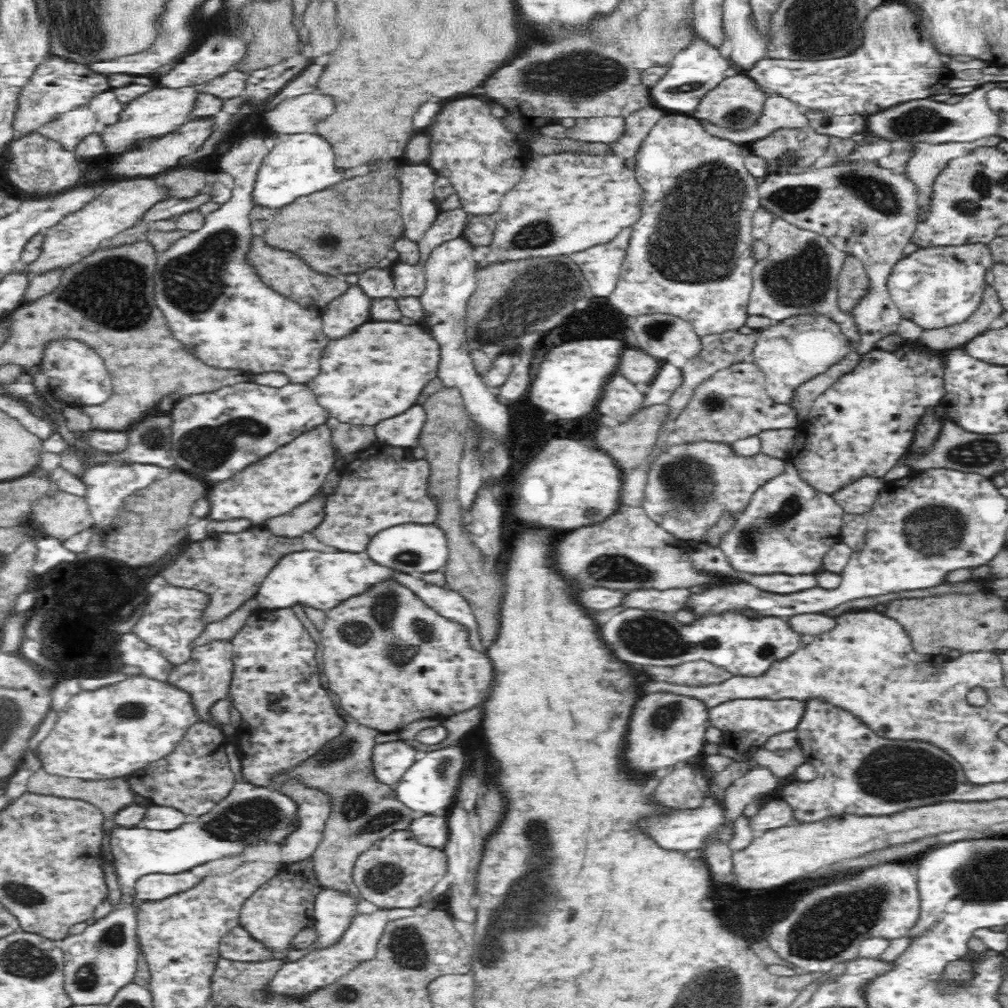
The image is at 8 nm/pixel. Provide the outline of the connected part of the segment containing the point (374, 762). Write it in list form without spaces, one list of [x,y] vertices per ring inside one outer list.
[[[406,742],[376,744],[371,748],[369,762],[376,783],[396,786],[415,761],[417,749]]]

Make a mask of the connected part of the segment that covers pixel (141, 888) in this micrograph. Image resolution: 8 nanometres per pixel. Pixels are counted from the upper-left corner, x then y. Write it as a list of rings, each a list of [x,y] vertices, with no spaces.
[[[184,871],[173,875],[150,874],[142,876],[136,884],[136,896],[138,900],[162,900],[167,896],[184,889],[192,888],[199,880],[192,871]]]

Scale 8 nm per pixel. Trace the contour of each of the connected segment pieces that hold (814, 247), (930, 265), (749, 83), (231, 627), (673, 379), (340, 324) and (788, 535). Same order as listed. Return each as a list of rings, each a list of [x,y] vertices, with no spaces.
[[[775,217],[774,223],[763,241],[769,246],[769,251],[762,260],[754,263],[751,272],[753,287],[749,295],[747,316],[764,316],[766,319],[777,322],[790,318],[796,313],[826,313],[836,320],[850,341],[858,342],[859,332],[851,319],[851,314],[840,310],[841,306],[838,303],[838,275],[842,263],[848,259],[848,254],[842,249],[836,248],[826,236],[793,226],[782,217]]]
[[[986,242],[922,248],[894,265],[887,288],[902,317],[926,330],[946,328],[964,322],[978,310],[986,290],[986,274],[994,263]]]
[[[734,74],[728,76],[710,90],[698,104],[698,108],[692,112],[694,118],[698,120],[708,120],[714,126],[726,126],[726,128],[744,130],[754,125],[762,114],[762,107],[766,100],[765,92],[759,84],[750,76],[744,74]]]
[[[255,597],[245,600],[234,612],[230,613],[227,617],[218,619],[217,621],[208,622],[204,632],[194,640],[192,650],[196,646],[208,644],[212,640],[229,640],[232,641],[236,632],[245,623],[246,618],[254,611],[257,606]]]
[[[662,364],[656,376],[647,386],[647,391],[643,393],[640,409],[650,406],[662,405],[672,396],[672,393],[682,384],[683,373],[681,369],[674,365]]]
[[[352,284],[346,293],[320,313],[323,331],[329,340],[340,340],[344,336],[350,336],[358,326],[371,320],[369,308],[372,300],[364,295],[360,287]]]
[[[786,459],[783,471],[767,480],[751,496],[750,502],[738,514],[736,526],[720,540],[720,548],[736,571],[755,575],[816,574],[822,570],[824,556],[841,541],[844,515],[845,510],[831,495],[806,483],[796,465]]]

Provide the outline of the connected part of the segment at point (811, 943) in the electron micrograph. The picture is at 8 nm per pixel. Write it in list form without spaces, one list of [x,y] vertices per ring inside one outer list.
[[[930,836],[922,842],[916,840],[870,851],[813,872],[810,876],[812,882],[820,878],[834,878],[834,882],[820,884],[798,896],[788,914],[772,924],[766,942],[772,951],[800,973],[832,972],[834,964],[852,960],[858,945],[866,938],[889,940],[887,949],[877,956],[877,960],[893,963],[915,939],[910,932],[917,926],[921,910],[916,878],[906,866],[890,862],[912,856],[922,848],[924,852],[938,848],[942,842],[944,840],[940,836]]]

